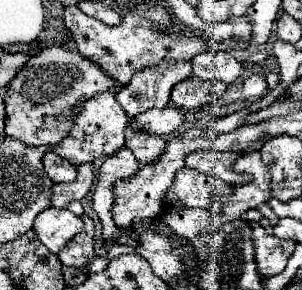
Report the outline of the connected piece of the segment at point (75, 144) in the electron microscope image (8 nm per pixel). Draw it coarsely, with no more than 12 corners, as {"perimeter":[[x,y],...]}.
{"perimeter":[[115,91],[83,105],[55,153],[73,165],[125,143],[129,117]]}

